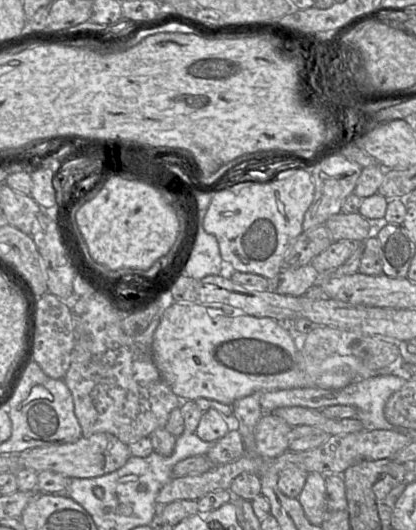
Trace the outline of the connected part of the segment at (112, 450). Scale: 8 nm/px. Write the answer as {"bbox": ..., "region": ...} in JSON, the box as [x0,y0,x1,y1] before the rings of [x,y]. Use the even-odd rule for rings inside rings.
{"bbox":[19,432,131,478],"region":[[[102,432],[91,436],[82,436],[74,443],[52,446],[40,446],[25,450],[19,454],[19,468],[35,471],[53,471],[68,478],[93,478],[114,472],[124,466],[131,456],[130,448],[116,436]]]}

